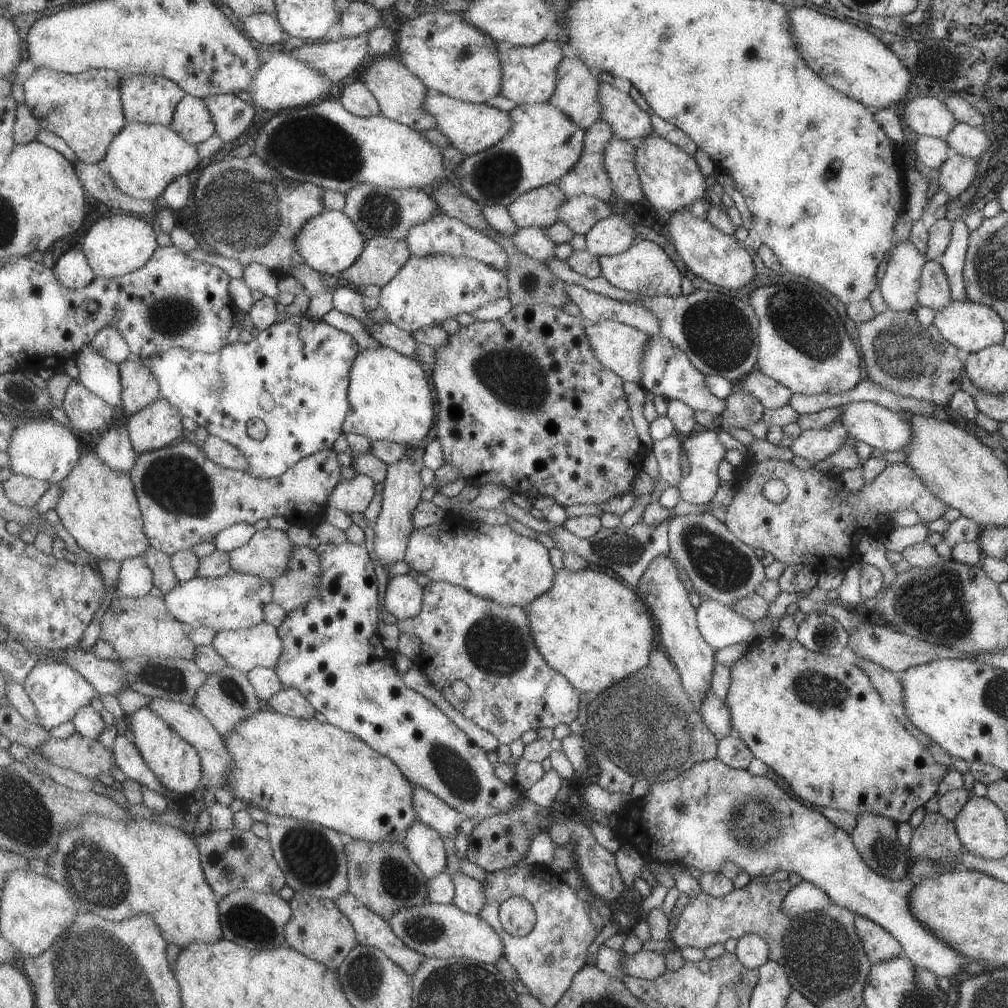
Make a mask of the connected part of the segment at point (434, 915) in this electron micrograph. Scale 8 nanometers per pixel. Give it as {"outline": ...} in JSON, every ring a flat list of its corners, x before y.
{"outline":[[429,901,424,905,413,905,405,910,398,910,388,921,395,934,398,934,407,946,427,957,469,958,471,961,495,965,506,953,499,932,489,922,481,916,468,914,454,903,441,905]]}

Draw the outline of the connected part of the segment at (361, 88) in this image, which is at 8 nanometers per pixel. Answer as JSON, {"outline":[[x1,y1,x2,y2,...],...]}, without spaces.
{"outline":[[358,79,346,86,340,93,339,101,352,114,359,117,377,117,382,115,378,99,369,86]]}

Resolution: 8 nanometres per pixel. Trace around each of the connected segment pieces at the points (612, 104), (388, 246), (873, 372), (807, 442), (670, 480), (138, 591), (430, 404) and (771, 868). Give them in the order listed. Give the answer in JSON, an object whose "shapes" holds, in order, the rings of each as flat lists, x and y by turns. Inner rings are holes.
{"shapes":[[[610,81,600,83,599,106,598,120,609,124,616,139,635,142,653,133,649,111,643,112,628,94,611,88]],[[384,237,367,239,362,257,343,273,341,282,360,289,369,285,383,288,398,277,412,256,406,240]],[[888,308,868,322,863,322,856,327,861,347,859,350,863,356,863,362,866,363,867,376,873,384,895,392,897,397,915,398,923,404,942,408,949,404,953,393,960,389,960,374,964,371,963,354,941,337,935,326,932,324,921,326,920,322,916,320,915,312,892,311]],[[834,422,824,429,801,431,799,436,792,440,788,450,791,450,794,456,805,458,811,463,819,462,836,452,839,445,843,444,849,436,840,423]],[[674,433,659,441,653,441,647,446,657,460,660,481,668,487,678,488,683,484,680,463,683,461,681,440]],[[144,557,128,559,122,563,120,580,114,593,114,598,125,596,146,596,154,587,153,570,149,568]],[[381,345,379,348,361,350,361,354,359,354,358,358,355,358,355,364,350,372,350,413,347,416,346,422,343,424,344,433,364,435,368,437,371,442,393,441,401,445,406,445,407,447,419,446,420,442,425,440,425,436,429,434,429,430,431,430,433,424,435,424,435,414,437,414,437,411,435,412,435,399,437,396,435,396,435,390,431,390,431,381,429,381,429,376,427,376,427,372,425,372,425,368,423,368,421,362,400,354,393,348]],[[710,759,691,766,668,782,649,785,643,796,628,803,618,813,618,825,614,828,621,839,631,844,647,863,675,863,693,866,701,872,717,872,723,862,733,862,749,877,766,877,778,870,798,874,802,881,821,888,830,902,847,908,853,914,863,916,887,930,899,942,904,957,913,965,929,970,936,978,946,977,953,982,963,976,969,962,963,954,955,952,947,942,941,942,927,926,909,910,909,896,915,883,907,878,895,881,880,876,860,858,851,838,841,828,833,826,816,808,803,806,803,802,785,794,767,776,752,776,747,770,733,769,719,760]]]}

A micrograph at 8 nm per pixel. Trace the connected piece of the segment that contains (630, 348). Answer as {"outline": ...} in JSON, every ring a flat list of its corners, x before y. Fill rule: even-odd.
{"outline":[[582,319,583,327,586,328,587,338,590,339,590,346,594,350,599,362,611,370,621,381,629,381,639,383,641,372,639,372,639,362,641,362,641,350,647,346,647,342,651,337,647,336,645,332,632,328,631,326,617,323,615,321,600,320,599,322,591,323]]}

